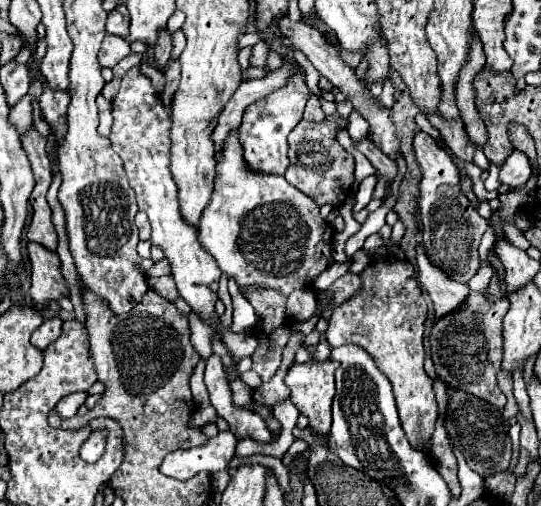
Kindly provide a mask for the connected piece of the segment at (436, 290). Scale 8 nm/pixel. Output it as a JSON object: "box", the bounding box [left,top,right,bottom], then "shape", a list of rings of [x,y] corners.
{"box":[417,245,471,319],"shape":[[[417,245],[417,269],[419,269],[419,281],[427,289],[435,305],[437,319],[457,311],[469,297],[469,291],[471,291],[469,285],[453,281],[451,277],[447,277],[447,273],[431,265],[425,255],[423,245]]]}

